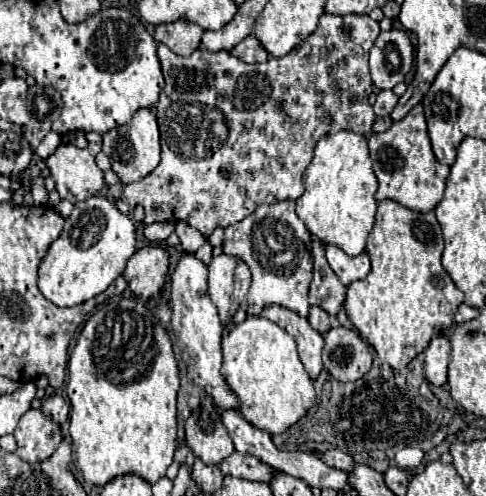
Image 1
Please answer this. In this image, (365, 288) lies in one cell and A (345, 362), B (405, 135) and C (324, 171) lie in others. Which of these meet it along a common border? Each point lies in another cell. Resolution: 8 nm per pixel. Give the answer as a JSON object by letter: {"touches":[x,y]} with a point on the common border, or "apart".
{"A":{"touches":[361,337]},"B":{"touches":[405,205]},"C":{"touches":[372,227]}}

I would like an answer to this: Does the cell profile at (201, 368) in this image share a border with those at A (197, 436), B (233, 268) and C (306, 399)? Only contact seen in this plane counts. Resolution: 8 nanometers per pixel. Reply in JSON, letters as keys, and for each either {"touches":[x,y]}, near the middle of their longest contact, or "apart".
{"A":{"touches":[217,405]},"B":{"touches":[211,298]},"C":{"touches":[221,372]}}

